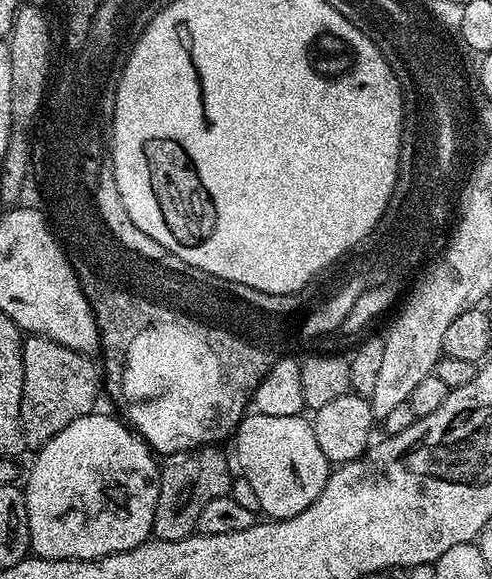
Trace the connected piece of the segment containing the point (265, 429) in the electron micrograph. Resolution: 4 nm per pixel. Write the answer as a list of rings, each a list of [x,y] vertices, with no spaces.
[[[250,412],[238,423],[233,442],[238,453],[238,466],[242,469],[239,471],[241,477],[252,484],[259,511],[267,519],[291,518],[304,512],[304,508],[320,496],[330,476],[331,463],[327,462],[324,452],[320,452],[320,444],[316,444],[313,425],[304,419],[302,414],[264,416]]]

